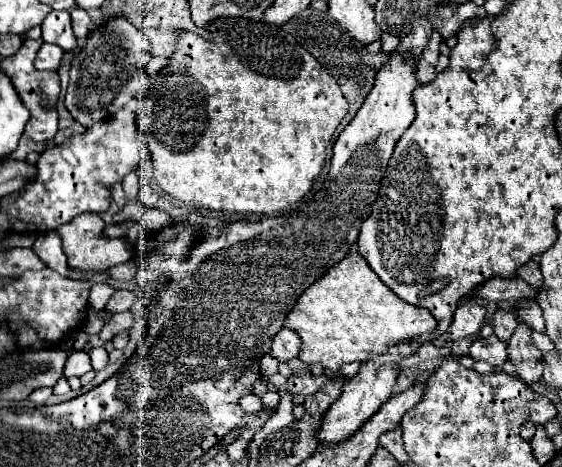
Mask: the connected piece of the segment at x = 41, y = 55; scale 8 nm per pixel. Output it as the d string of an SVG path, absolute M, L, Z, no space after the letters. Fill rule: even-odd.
M43 43L37 57L35 57L35 69L39 71L55 71L61 63L61 57L63 57L63 49L57 47L57 45L49 45L49 43Z

